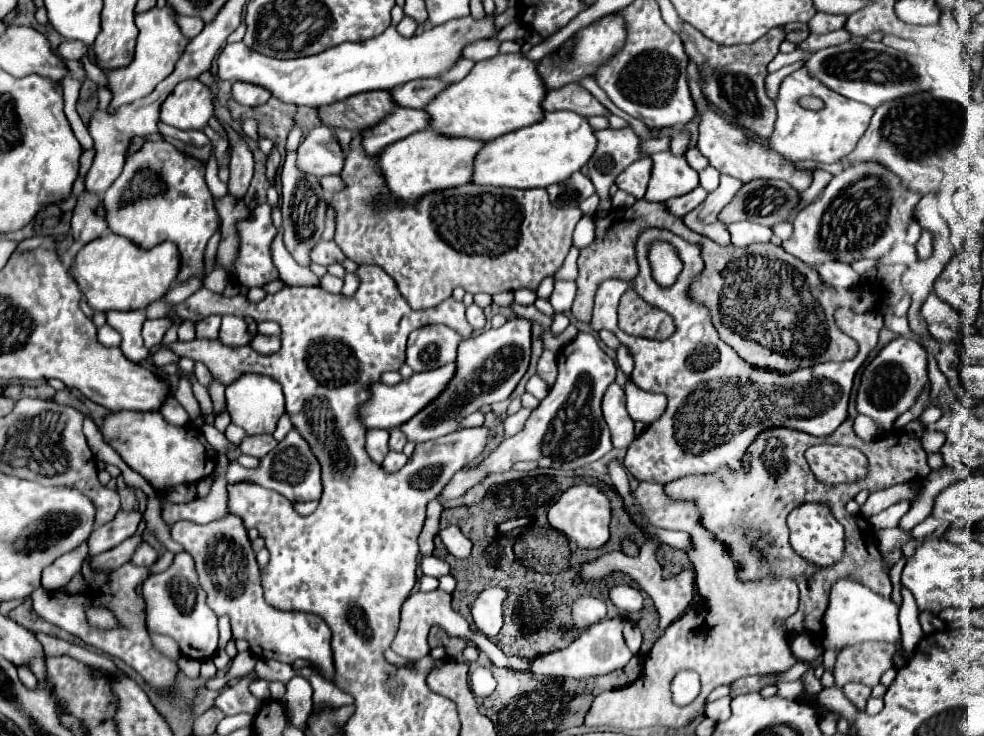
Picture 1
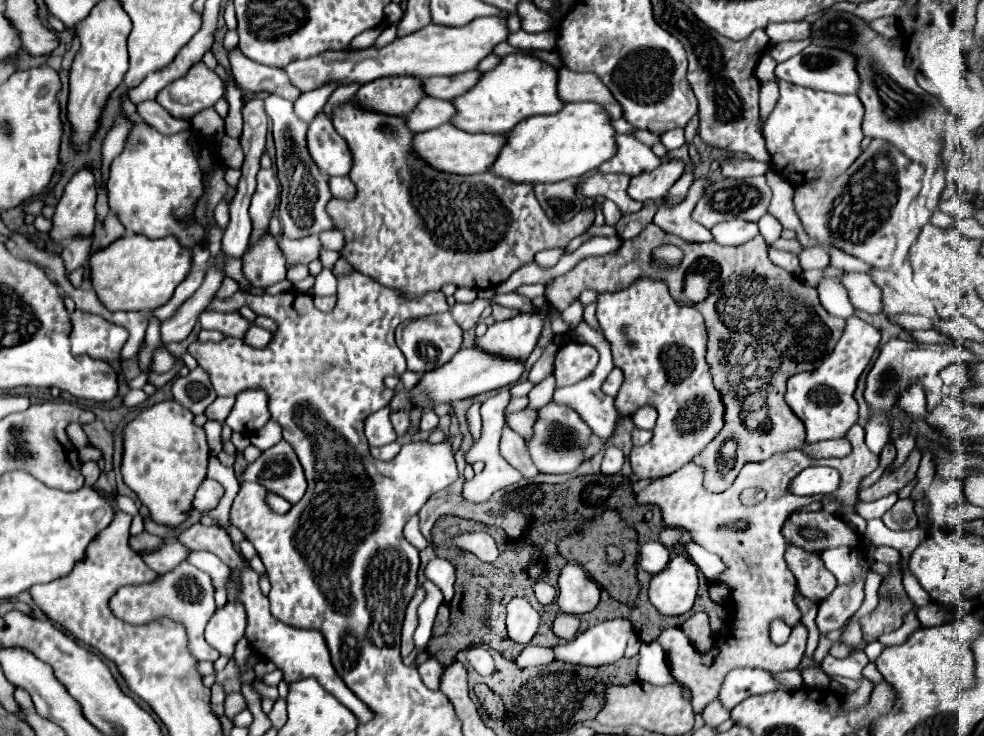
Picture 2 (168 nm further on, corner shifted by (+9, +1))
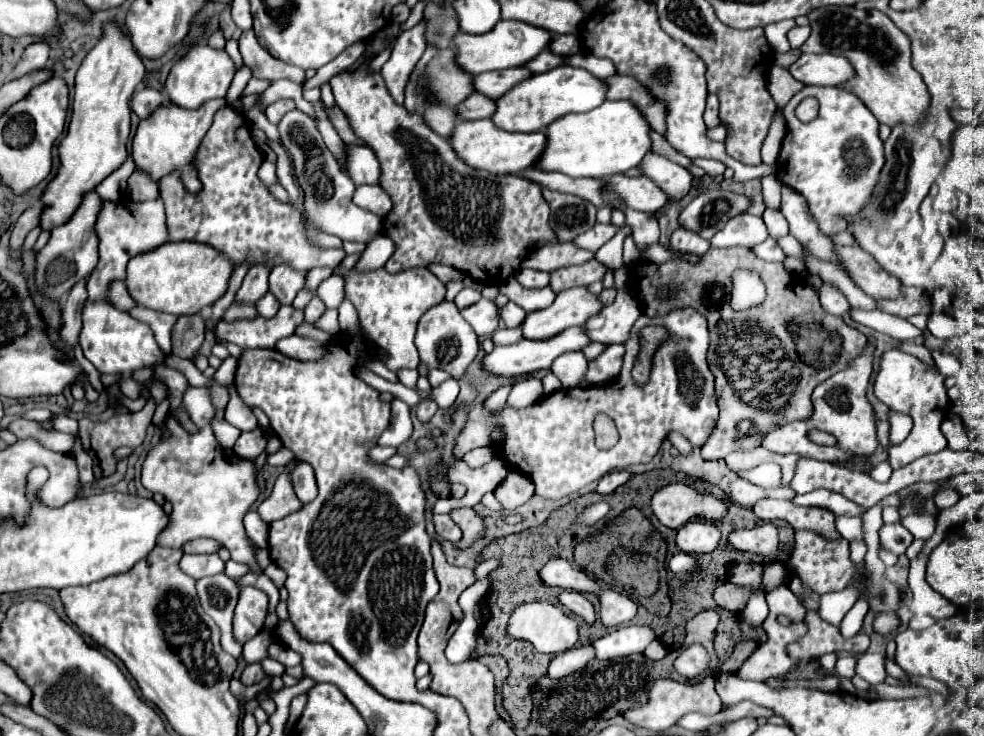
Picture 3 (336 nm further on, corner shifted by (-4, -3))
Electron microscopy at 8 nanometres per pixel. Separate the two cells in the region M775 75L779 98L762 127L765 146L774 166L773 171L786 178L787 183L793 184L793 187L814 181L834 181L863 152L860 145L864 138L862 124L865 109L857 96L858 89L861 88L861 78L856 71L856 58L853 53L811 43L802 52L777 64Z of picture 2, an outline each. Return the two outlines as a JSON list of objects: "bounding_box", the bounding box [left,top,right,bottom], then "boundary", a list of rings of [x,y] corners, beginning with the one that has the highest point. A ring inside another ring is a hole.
[{"bounding_box":[776,44,861,95],"boundary":[[[809,44],[790,59],[776,65],[777,81],[791,82],[797,86],[812,88],[815,91],[828,91],[836,94],[857,95],[861,88],[861,78],[856,71],[856,58],[853,53],[836,48]]]},{"bounding_box":[762,81,865,187],"boundary":[[[777,81],[779,98],[762,127],[772,166],[787,183],[798,187],[814,181],[829,183],[839,178],[863,152],[862,131],[865,109],[857,95],[815,91]]]}]

